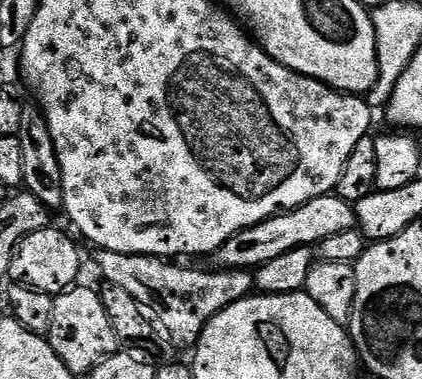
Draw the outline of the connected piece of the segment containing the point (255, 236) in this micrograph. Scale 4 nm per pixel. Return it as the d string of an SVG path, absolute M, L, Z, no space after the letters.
M335 192L324 194L315 200L304 202L302 206L296 206L294 210L282 210L281 213L231 236L231 240L217 249L216 265L227 270L249 270L267 264L267 260L275 260L275 256L283 256L283 252L291 252L300 246L316 247L317 243L327 240L327 236L347 232L354 229L354 226L354 203L343 200Z

